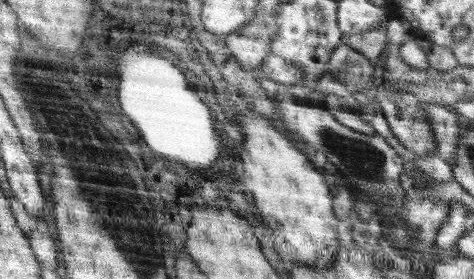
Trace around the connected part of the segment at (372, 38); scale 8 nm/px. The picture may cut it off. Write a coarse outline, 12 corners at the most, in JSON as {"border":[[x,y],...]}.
{"border":[[386,28],[343,34],[342,44],[375,66],[387,45]]}

